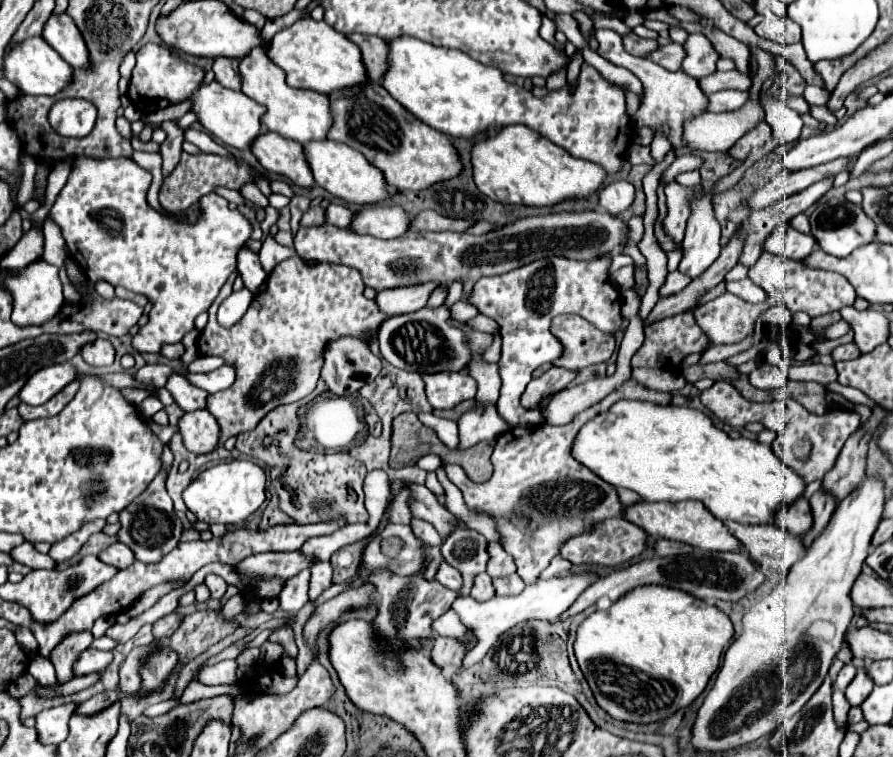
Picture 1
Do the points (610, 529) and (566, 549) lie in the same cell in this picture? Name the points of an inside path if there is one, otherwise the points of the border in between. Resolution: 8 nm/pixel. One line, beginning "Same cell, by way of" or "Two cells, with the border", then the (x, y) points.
Same cell, by way of (588, 542)

